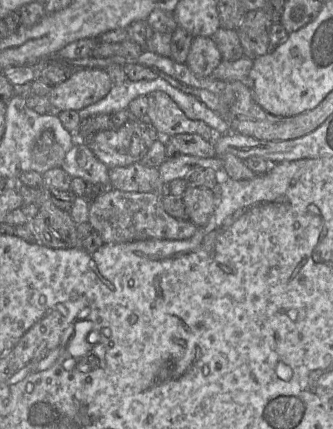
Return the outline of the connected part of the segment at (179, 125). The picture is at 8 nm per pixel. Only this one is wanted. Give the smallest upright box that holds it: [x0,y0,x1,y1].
[146,91,215,141]

